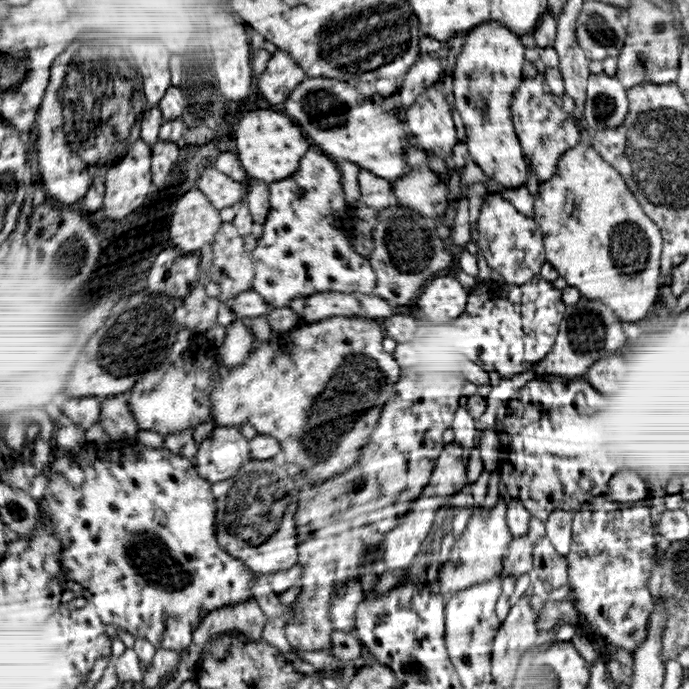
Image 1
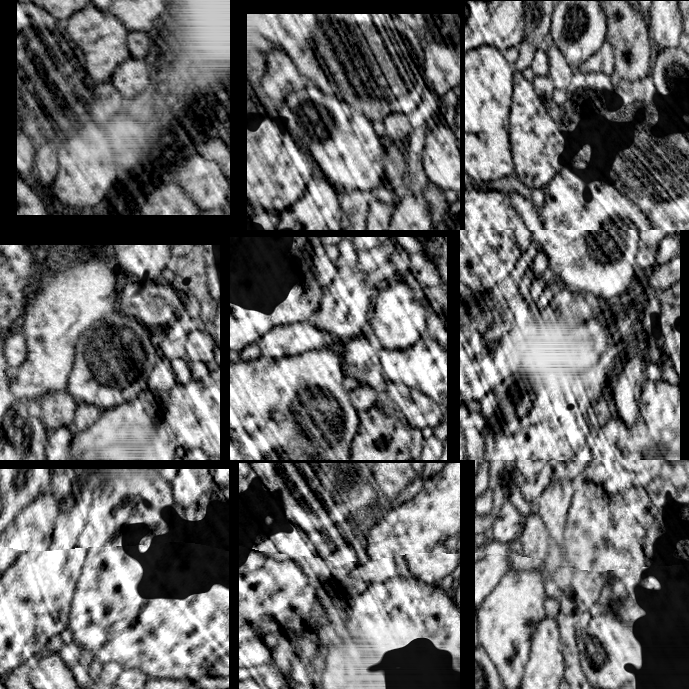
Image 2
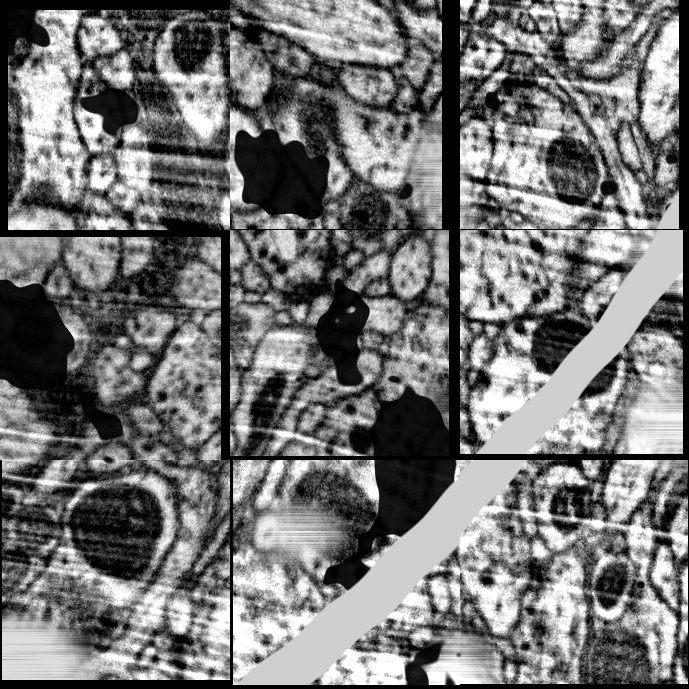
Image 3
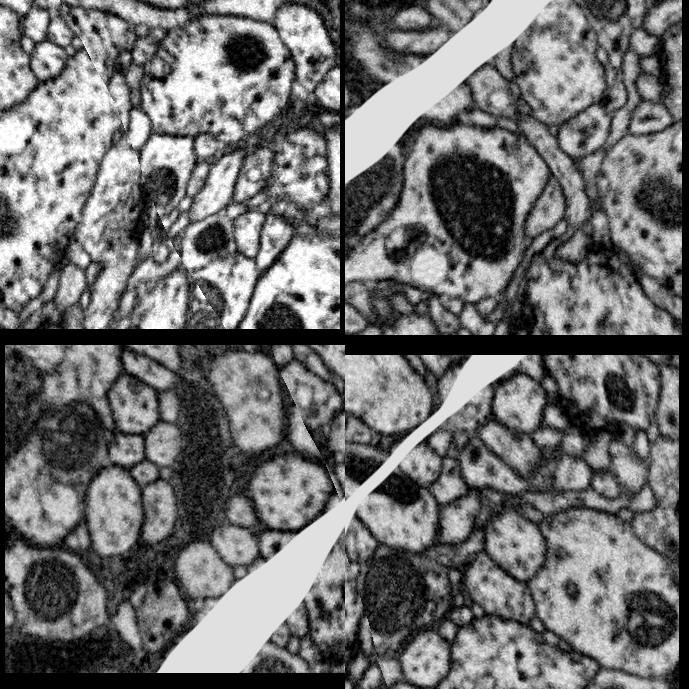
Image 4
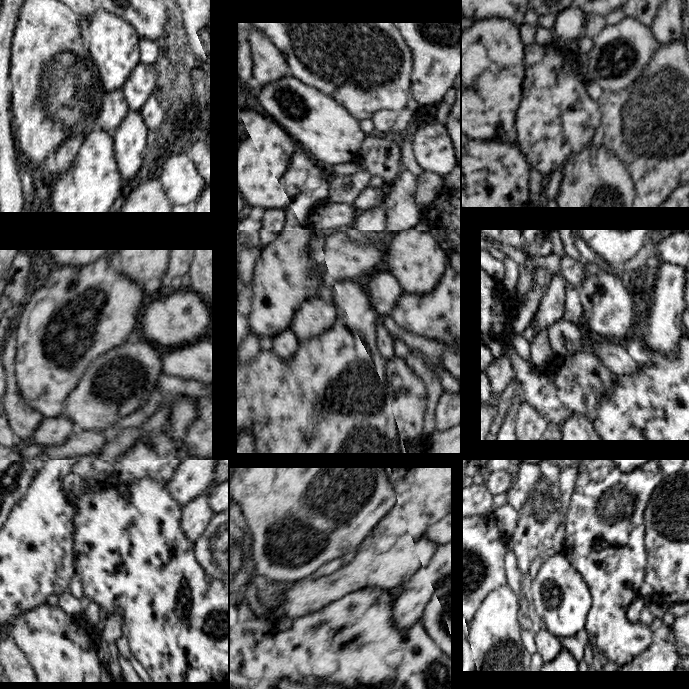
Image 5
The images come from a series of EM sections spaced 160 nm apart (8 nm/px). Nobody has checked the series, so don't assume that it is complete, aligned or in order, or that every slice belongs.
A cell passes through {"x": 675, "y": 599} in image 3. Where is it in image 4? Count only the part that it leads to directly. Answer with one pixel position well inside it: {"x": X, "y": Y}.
{"x": 246, "y": 226}

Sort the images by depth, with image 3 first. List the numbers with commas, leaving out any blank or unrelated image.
3, 4, 1, 2, 5

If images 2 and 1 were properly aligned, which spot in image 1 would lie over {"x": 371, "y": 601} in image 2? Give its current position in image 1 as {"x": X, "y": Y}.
{"x": 336, "y": 595}

